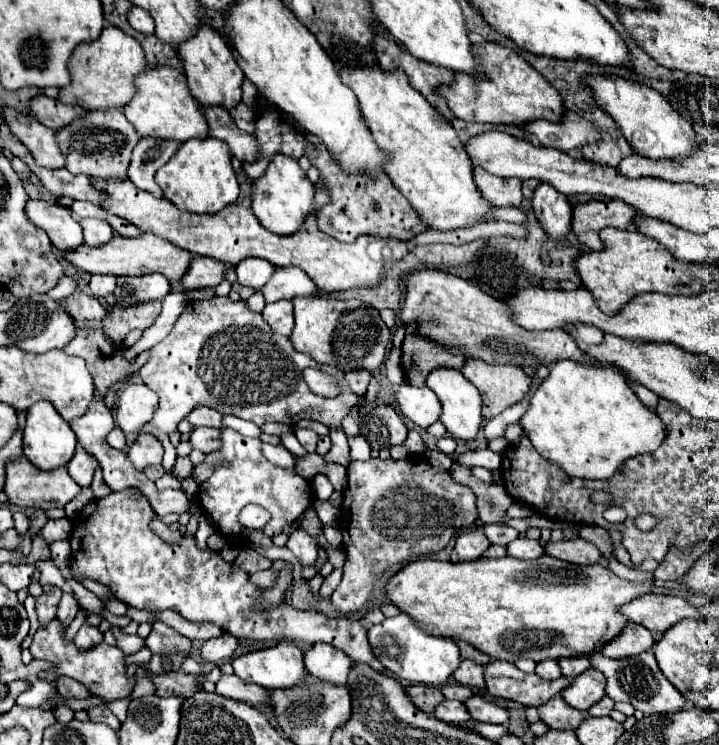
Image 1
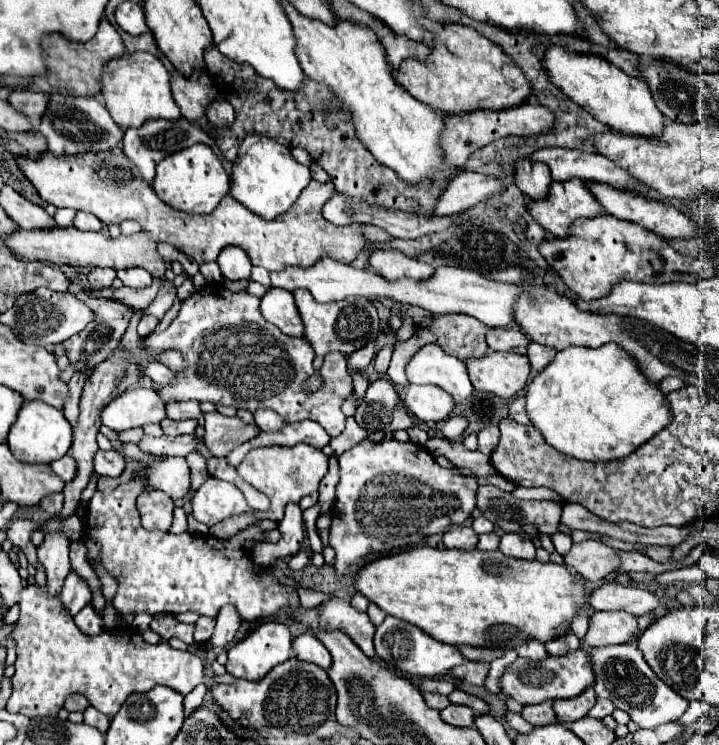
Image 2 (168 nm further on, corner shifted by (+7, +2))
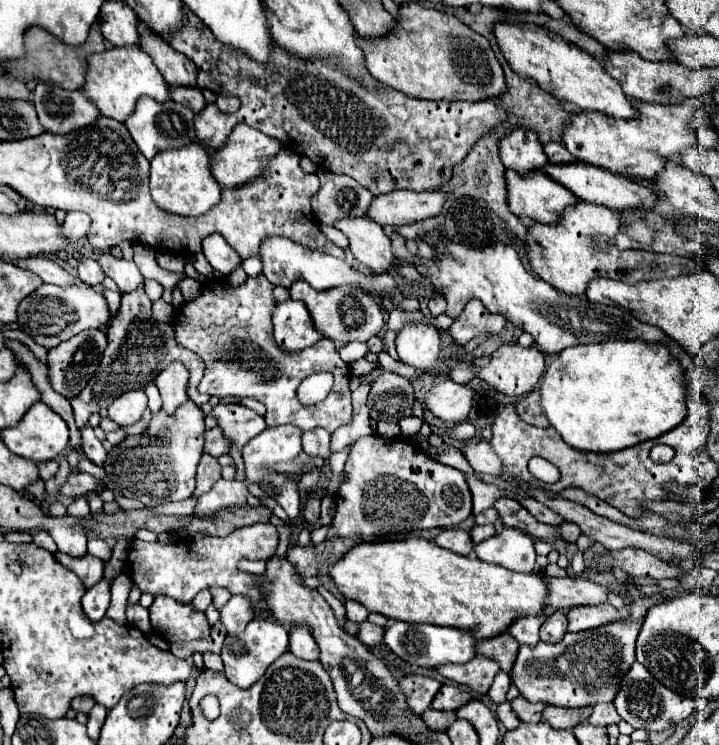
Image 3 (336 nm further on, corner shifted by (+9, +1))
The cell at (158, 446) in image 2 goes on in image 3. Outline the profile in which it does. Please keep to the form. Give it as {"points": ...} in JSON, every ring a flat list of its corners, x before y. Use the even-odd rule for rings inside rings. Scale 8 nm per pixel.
{"points":[[218,427,206,431,204,451,210,453,210,455,214,455,214,457,220,457,220,455,228,453,228,439,224,439,224,433]]}

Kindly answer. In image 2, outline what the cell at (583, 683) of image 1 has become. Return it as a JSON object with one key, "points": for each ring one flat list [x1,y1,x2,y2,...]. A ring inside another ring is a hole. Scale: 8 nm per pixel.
{"points":[[586,688,586,692,570,698,570,700,554,700,554,712,560,722,574,722,588,714,588,710,594,706,596,694,594,688]]}

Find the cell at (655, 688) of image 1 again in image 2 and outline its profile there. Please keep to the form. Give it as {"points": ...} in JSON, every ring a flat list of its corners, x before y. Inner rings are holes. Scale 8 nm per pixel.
{"points":[[582,612,578,618,572,622,572,632,580,638,582,650,586,650,592,670,596,676,594,690,598,698,610,698,618,710,624,710,630,714,630,718,640,726,640,728,656,728,666,722,680,720,680,716,688,708,688,700,684,700,680,694,676,694,670,686,666,686,646,664,642,652,632,646,632,644,618,644,618,646,608,646,608,648,588,648,584,644,584,634,588,628,586,616]]}

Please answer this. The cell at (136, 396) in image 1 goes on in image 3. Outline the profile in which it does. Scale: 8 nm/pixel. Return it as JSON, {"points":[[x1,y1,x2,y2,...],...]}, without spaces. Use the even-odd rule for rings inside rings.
{"points":[[142,389,128,391,112,401,112,405,108,407,108,417,112,421,116,421,120,427,134,425,136,421,140,421,142,413,146,411,146,403,148,403,148,399]]}

